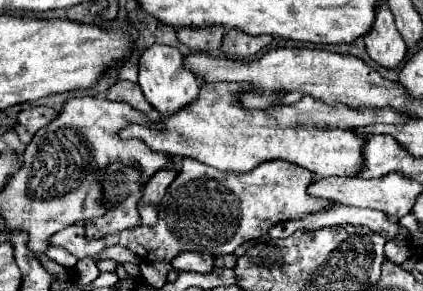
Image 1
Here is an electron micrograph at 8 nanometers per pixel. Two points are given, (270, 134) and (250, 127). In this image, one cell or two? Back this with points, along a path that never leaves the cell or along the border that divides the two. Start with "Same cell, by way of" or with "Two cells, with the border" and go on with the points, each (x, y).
Same cell, by way of (268, 130)

